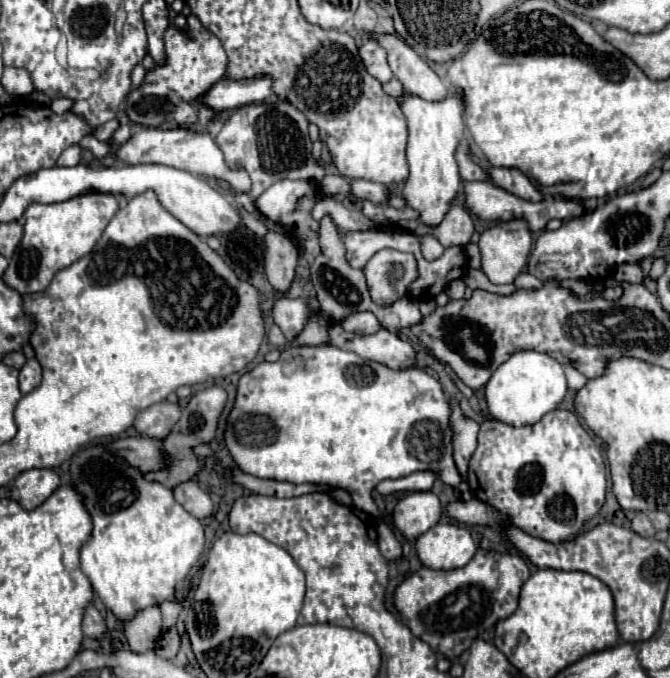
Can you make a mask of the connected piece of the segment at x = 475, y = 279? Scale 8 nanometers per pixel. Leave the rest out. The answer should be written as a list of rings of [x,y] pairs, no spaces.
[[[467,270],[465,276],[463,276],[463,282],[471,288],[471,290],[485,290],[485,292],[491,292],[491,294],[513,294],[513,290],[517,290],[513,284],[503,284],[503,286],[497,286],[497,284],[491,284],[489,278],[481,272],[481,270]]]

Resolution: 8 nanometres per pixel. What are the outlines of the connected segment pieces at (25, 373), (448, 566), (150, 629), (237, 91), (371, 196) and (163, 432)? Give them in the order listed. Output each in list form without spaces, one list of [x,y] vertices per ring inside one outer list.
[[[33,358],[33,360],[27,360],[27,364],[21,368],[19,372],[19,384],[21,384],[21,392],[27,394],[31,392],[33,388],[37,388],[41,382],[41,366],[39,362]]]
[[[437,524],[429,528],[415,542],[417,556],[427,568],[435,570],[453,570],[465,566],[477,546],[471,538],[471,532],[457,524]]]
[[[157,606],[139,610],[129,622],[121,622],[125,638],[135,652],[151,650],[157,640],[157,630],[161,628],[161,612]]]
[[[221,78],[197,100],[213,112],[223,112],[245,104],[263,102],[267,96],[271,96],[271,78],[251,78],[239,82]]]
[[[351,180],[351,196],[359,198],[359,200],[371,200],[375,204],[385,204],[389,192],[383,184],[377,184],[377,182],[369,182],[369,180]]]
[[[159,402],[159,404],[153,404],[145,410],[141,410],[141,414],[137,414],[133,426],[135,426],[137,434],[165,440],[171,434],[173,426],[177,424],[179,416],[181,416],[179,404]]]

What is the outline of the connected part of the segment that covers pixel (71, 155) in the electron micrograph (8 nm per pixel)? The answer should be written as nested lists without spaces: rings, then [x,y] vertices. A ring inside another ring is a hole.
[[[73,144],[73,146],[69,146],[63,154],[61,154],[61,158],[57,160],[57,166],[75,166],[75,164],[79,164],[79,160],[81,160],[81,146],[79,144]]]

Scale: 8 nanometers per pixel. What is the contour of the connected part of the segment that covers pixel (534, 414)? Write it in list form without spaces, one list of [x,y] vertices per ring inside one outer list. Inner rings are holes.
[[[523,350],[513,354],[491,374],[489,382],[485,384],[485,400],[489,414],[495,420],[501,420],[511,426],[525,426],[541,420],[543,414],[559,406],[565,394],[567,380],[563,374],[563,366],[549,354],[535,350]]]

